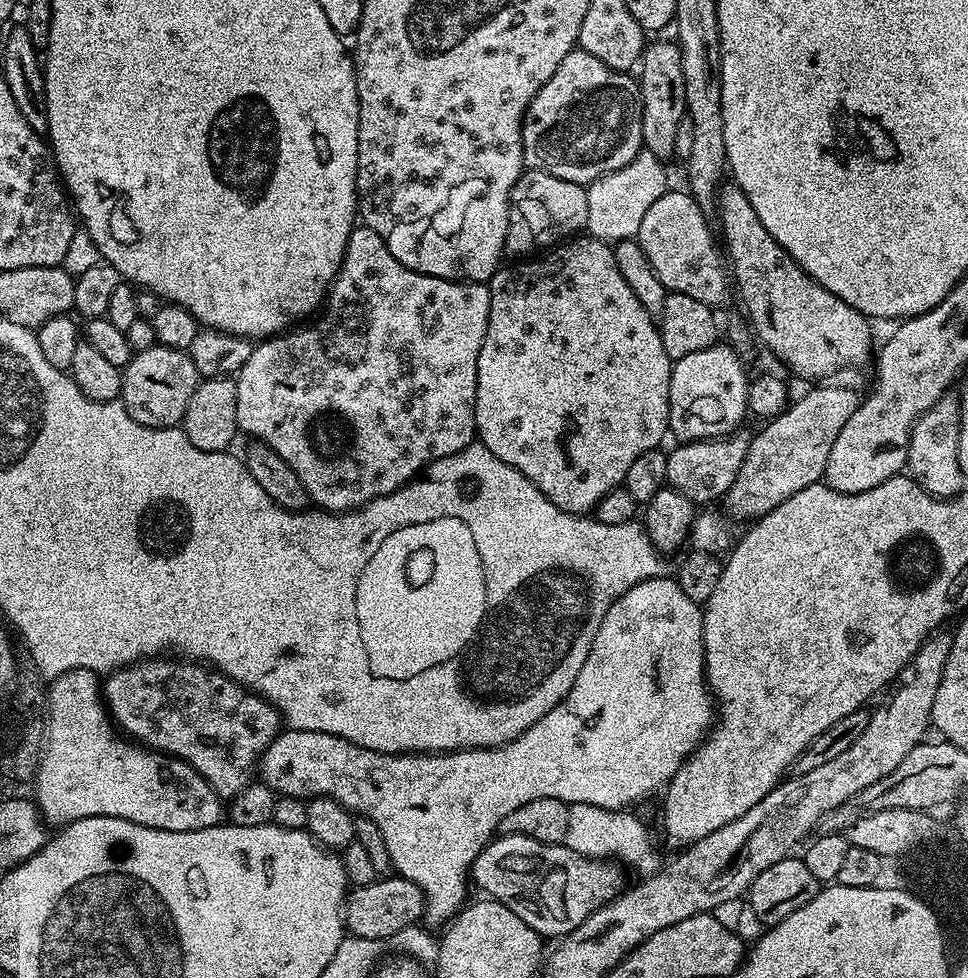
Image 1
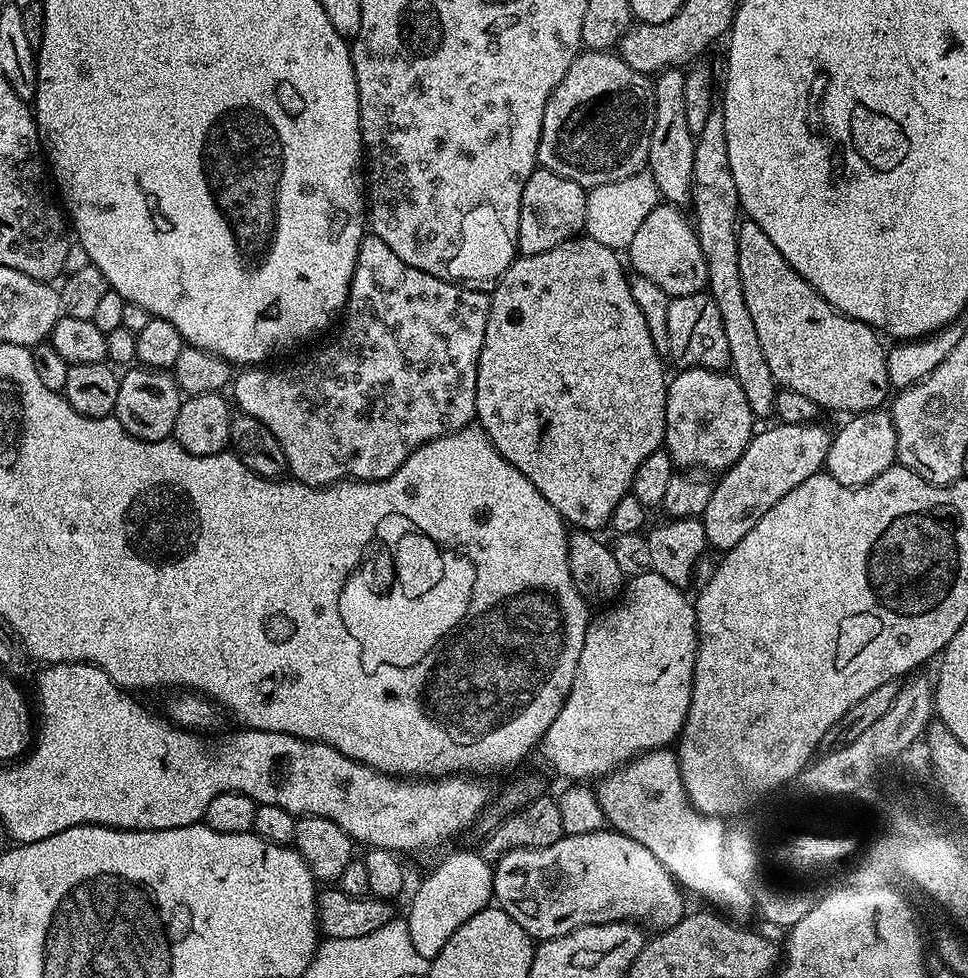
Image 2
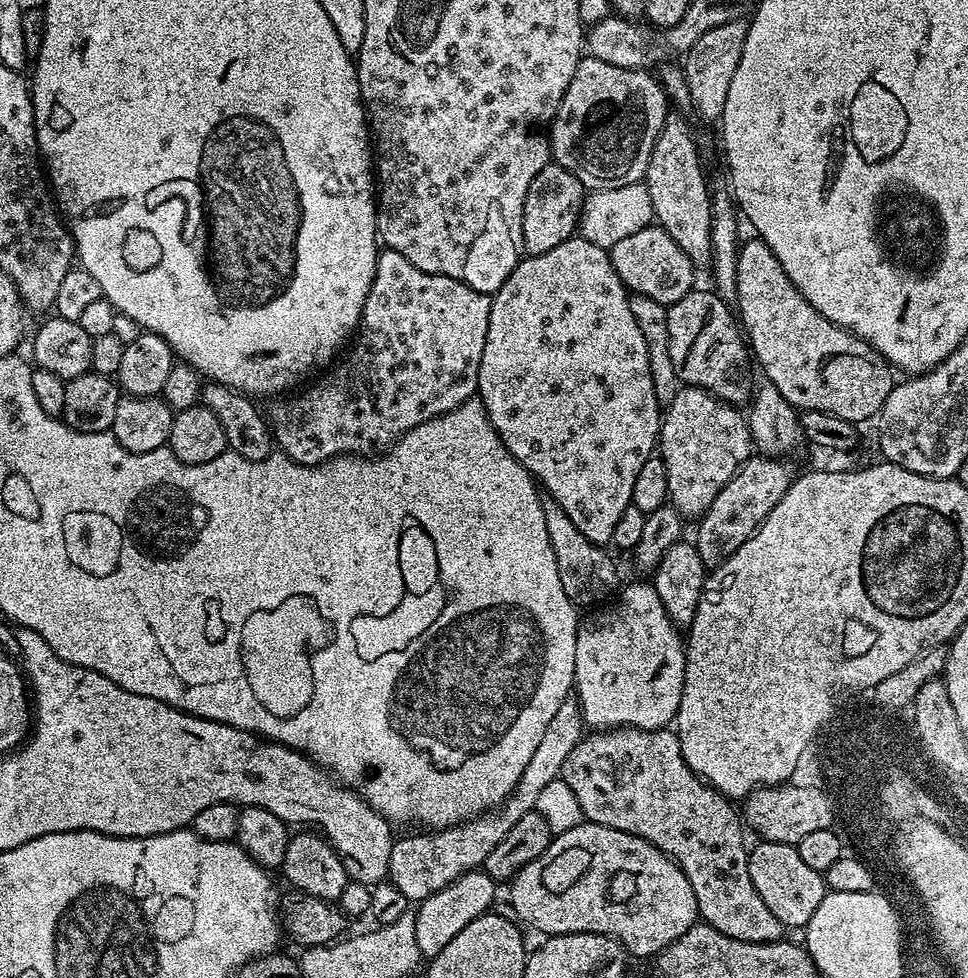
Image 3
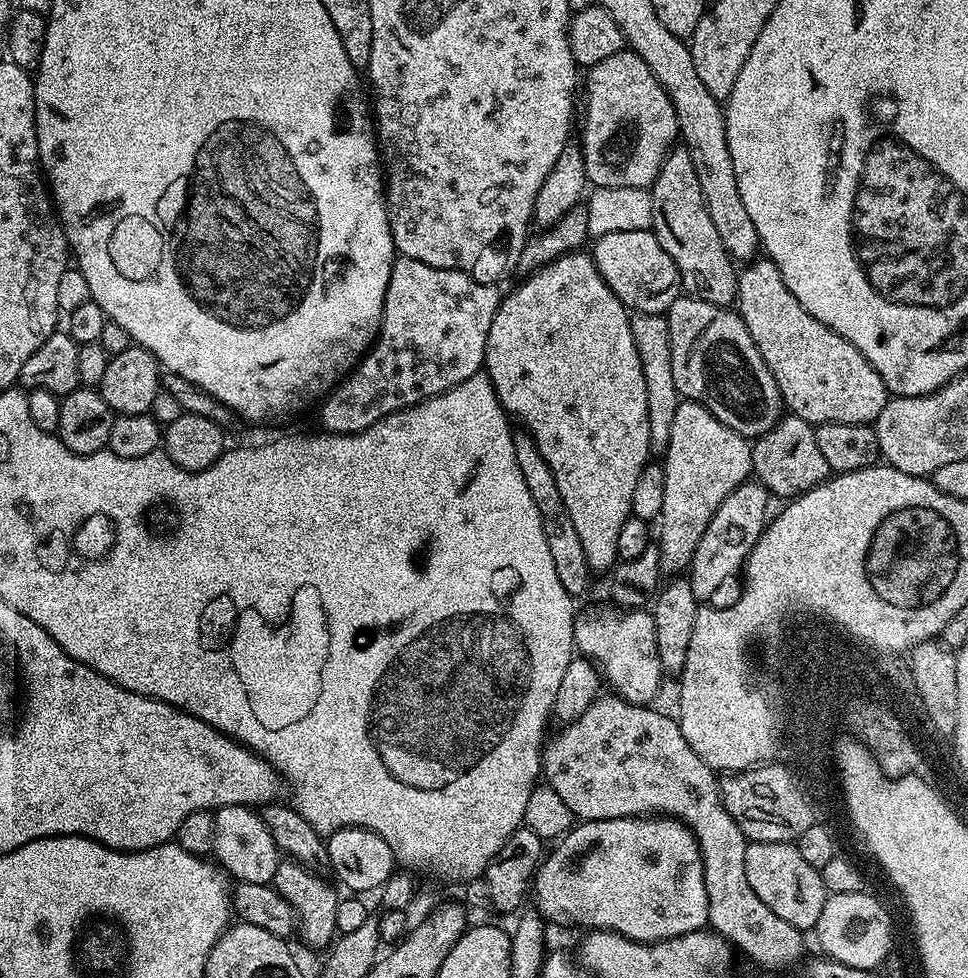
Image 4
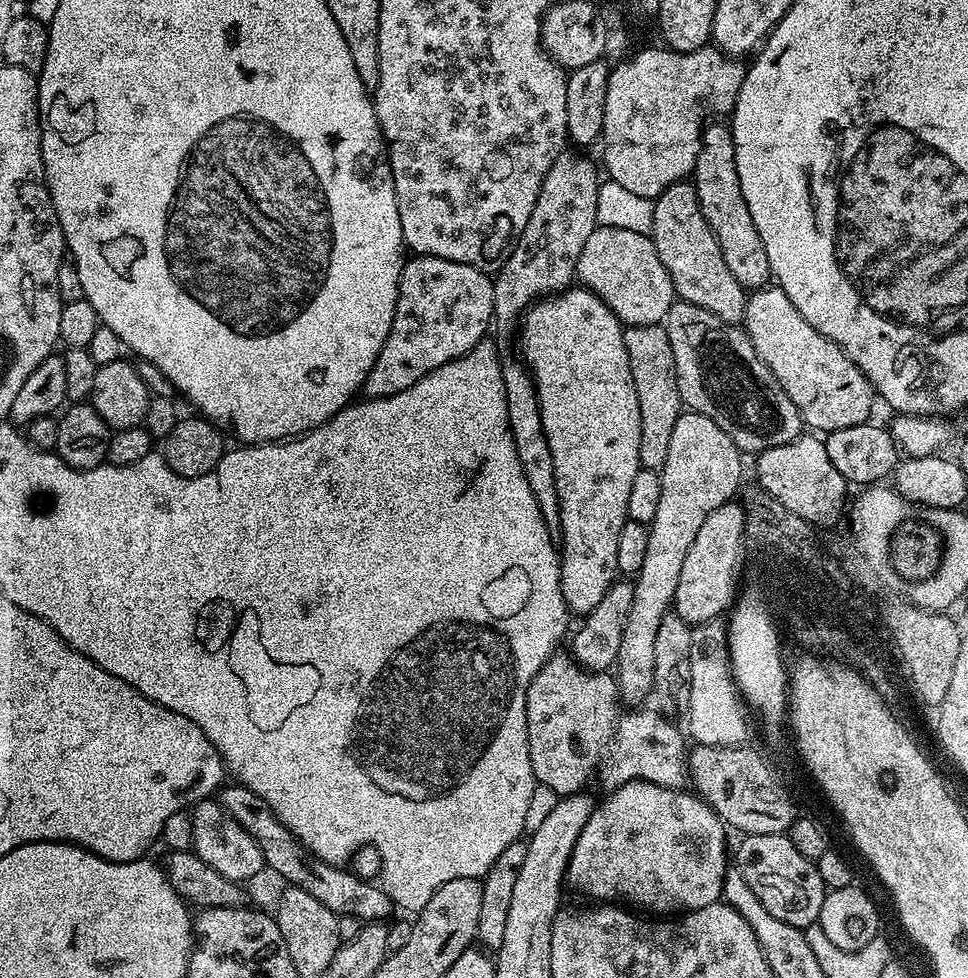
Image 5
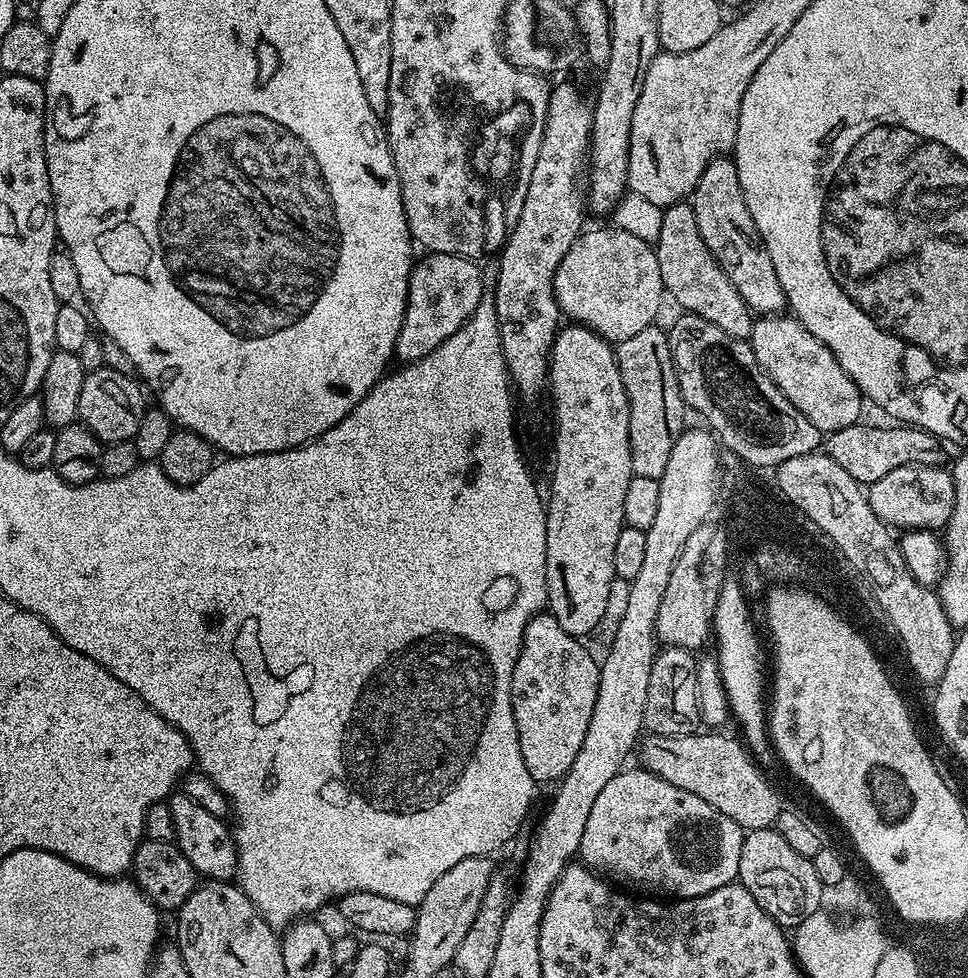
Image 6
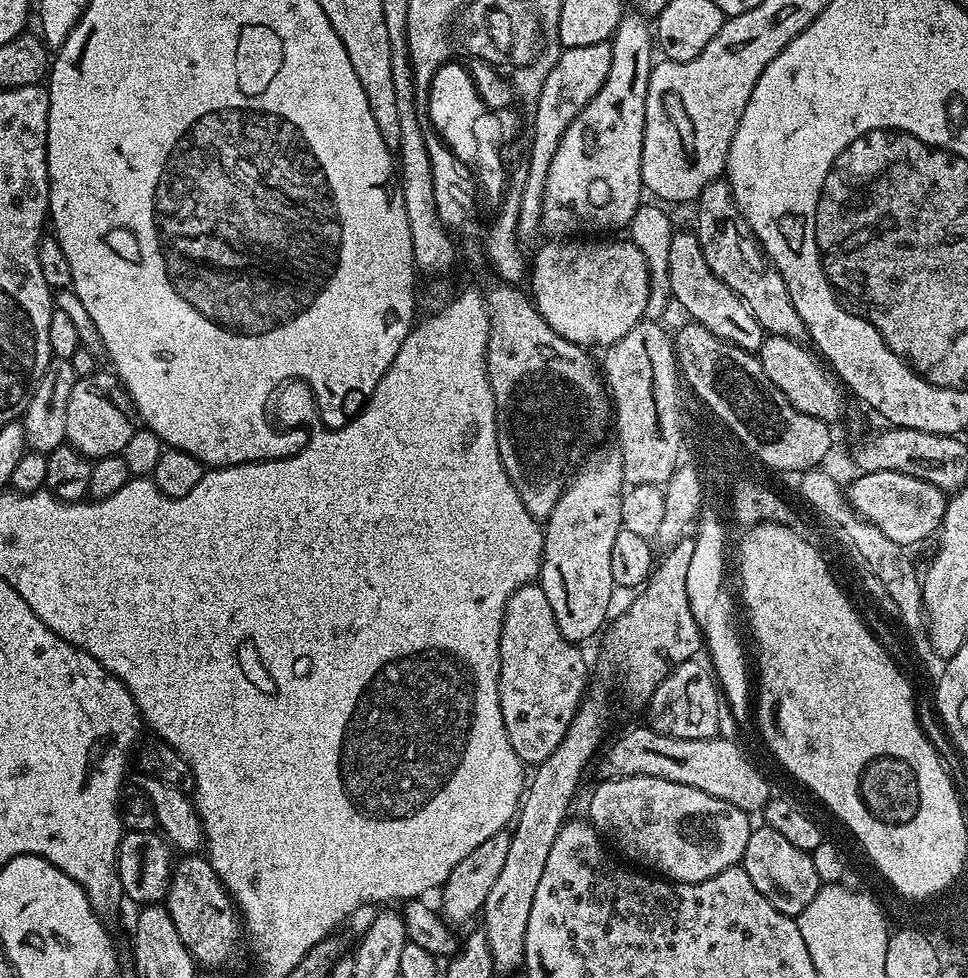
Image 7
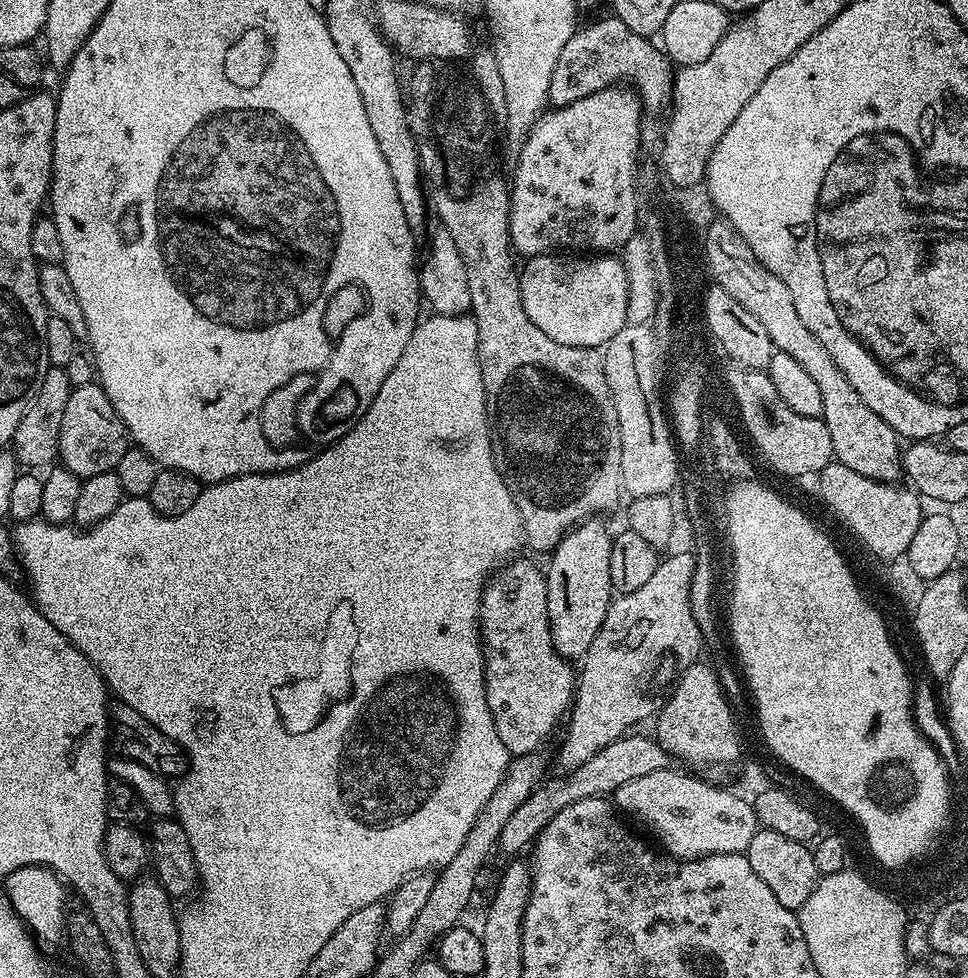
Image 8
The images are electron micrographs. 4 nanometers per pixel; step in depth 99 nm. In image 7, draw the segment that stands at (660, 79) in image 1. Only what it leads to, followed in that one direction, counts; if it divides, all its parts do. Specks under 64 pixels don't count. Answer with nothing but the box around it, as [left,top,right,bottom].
[670,231,766,353]

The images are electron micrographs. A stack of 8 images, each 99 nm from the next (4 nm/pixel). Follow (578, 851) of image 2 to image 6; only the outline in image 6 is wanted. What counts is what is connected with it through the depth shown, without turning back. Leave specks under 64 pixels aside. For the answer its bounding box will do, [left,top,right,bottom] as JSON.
[578,766,745,900]

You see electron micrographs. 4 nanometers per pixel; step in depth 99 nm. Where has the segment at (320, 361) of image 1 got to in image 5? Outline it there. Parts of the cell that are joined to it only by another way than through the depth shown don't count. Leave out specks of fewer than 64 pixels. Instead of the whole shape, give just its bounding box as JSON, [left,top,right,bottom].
[362,256,494,398]

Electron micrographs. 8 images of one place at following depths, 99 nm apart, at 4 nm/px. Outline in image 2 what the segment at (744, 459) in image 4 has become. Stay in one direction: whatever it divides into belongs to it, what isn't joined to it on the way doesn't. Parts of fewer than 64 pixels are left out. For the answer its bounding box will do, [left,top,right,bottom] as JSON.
[663,368,754,473]

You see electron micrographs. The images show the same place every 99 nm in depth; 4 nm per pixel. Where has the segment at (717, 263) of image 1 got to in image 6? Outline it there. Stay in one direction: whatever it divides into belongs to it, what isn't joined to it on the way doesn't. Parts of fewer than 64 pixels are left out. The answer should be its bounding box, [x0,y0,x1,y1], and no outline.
[554,226,666,342]

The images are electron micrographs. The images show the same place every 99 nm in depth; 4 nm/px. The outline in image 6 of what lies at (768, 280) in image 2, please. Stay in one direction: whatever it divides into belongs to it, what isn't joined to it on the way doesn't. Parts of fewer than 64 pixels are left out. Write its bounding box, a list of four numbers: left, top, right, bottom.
[750,314,861,434]

